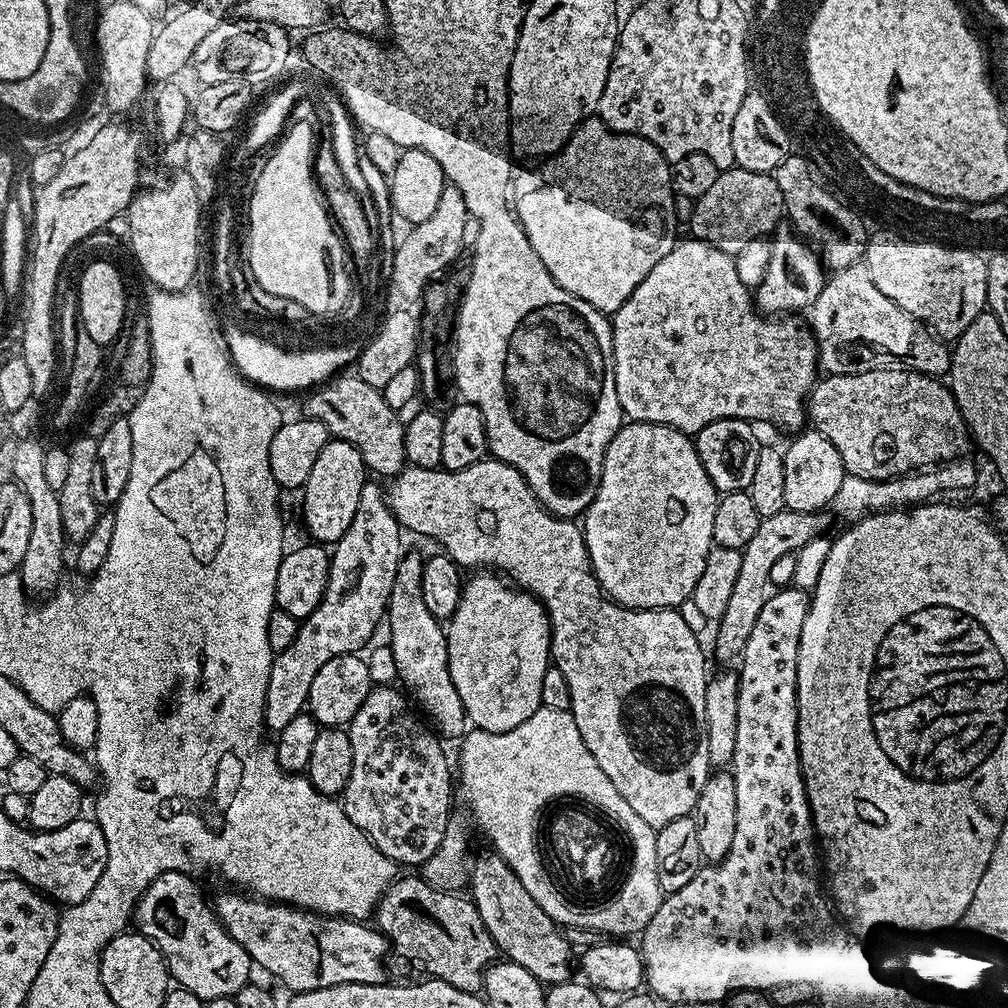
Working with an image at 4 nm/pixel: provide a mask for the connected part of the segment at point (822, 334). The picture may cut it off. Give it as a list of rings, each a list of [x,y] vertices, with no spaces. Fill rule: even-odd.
[[[863,262],[832,272],[825,279],[822,294],[818,294],[811,308],[807,309],[807,316],[811,335],[816,341],[819,363],[823,367],[825,364],[828,370],[841,367],[840,356],[836,353],[840,344],[849,344],[864,352],[859,364],[864,370],[908,368],[912,372],[940,378],[943,372],[945,375],[952,367],[949,345],[922,321],[906,314],[898,302],[890,302],[890,298],[886,298],[886,294],[874,286],[874,278],[870,278],[868,265]]]

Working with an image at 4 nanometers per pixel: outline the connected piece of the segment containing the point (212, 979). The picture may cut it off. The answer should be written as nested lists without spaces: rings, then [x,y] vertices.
[[[163,872],[158,878],[154,878],[154,882],[148,884],[135,906],[135,931],[154,942],[154,946],[164,955],[169,977],[179,987],[190,990],[190,994],[205,1002],[223,996],[235,997],[249,983],[252,959],[246,954],[246,950],[242,950],[242,946],[238,946],[238,942],[234,942],[234,938],[230,938],[230,934],[221,926],[213,905],[204,901],[199,886],[192,879],[187,872]]]

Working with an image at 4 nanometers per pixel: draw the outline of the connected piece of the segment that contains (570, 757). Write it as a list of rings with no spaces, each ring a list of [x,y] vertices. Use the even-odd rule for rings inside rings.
[[[539,708],[522,726],[514,726],[514,730],[505,732],[481,732],[472,730],[463,737],[464,753],[460,756],[460,772],[458,768],[458,796],[468,803],[468,808],[472,811],[472,816],[476,819],[476,824],[488,835],[488,840],[493,844],[495,855],[502,859],[514,870],[518,882],[526,886],[530,898],[546,910],[546,914],[557,925],[570,928],[589,928],[592,933],[609,932],[612,938],[628,938],[628,935],[639,934],[654,918],[662,899],[662,893],[658,886],[658,866],[656,865],[656,851],[654,842],[656,841],[657,829],[650,827],[638,814],[634,814],[634,809],[622,794],[618,794],[618,789],[614,787],[614,782],[602,774],[602,766],[594,762],[594,754],[586,750],[586,742],[582,742],[582,734],[578,734],[578,726],[574,722],[571,712],[562,710],[550,710],[549,708]],[[556,792],[584,792],[584,796],[596,800],[596,804],[604,804],[612,816],[620,816],[624,824],[628,824],[628,832],[632,832],[632,840],[636,840],[636,872],[632,872],[632,880],[628,880],[628,888],[624,888],[624,896],[612,904],[612,908],[604,908],[604,912],[596,912],[589,916],[575,916],[568,913],[568,907],[560,904],[560,896],[555,896],[551,886],[544,881],[544,872],[540,872],[540,864],[536,864],[536,852],[532,852],[532,820],[536,817],[536,808],[540,808],[543,800],[548,800]]]

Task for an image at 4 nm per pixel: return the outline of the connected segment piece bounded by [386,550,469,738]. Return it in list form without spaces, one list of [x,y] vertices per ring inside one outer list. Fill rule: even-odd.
[[[412,550],[405,551],[404,557],[398,562],[398,574],[394,574],[394,586],[390,590],[388,599],[386,613],[388,640],[386,644],[394,654],[396,675],[403,691],[411,697],[415,707],[426,717],[427,723],[441,737],[457,736],[460,738],[465,735],[469,727],[468,715],[464,712],[462,698],[458,698],[454,678],[450,678],[448,637],[445,625],[436,620],[434,614],[430,614],[426,601],[422,599],[424,562],[425,557],[419,556]]]

